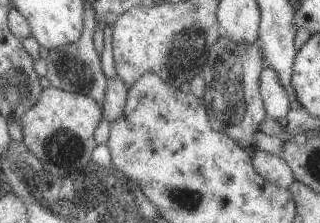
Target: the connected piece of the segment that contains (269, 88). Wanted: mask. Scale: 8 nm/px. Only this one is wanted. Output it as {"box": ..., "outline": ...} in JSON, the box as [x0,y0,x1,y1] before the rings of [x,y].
{"box":[260,66,291,120],"outline":[[[265,66],[260,75],[260,94],[267,116],[276,120],[286,117],[291,109],[291,98],[279,81],[277,72],[269,66]]]}

